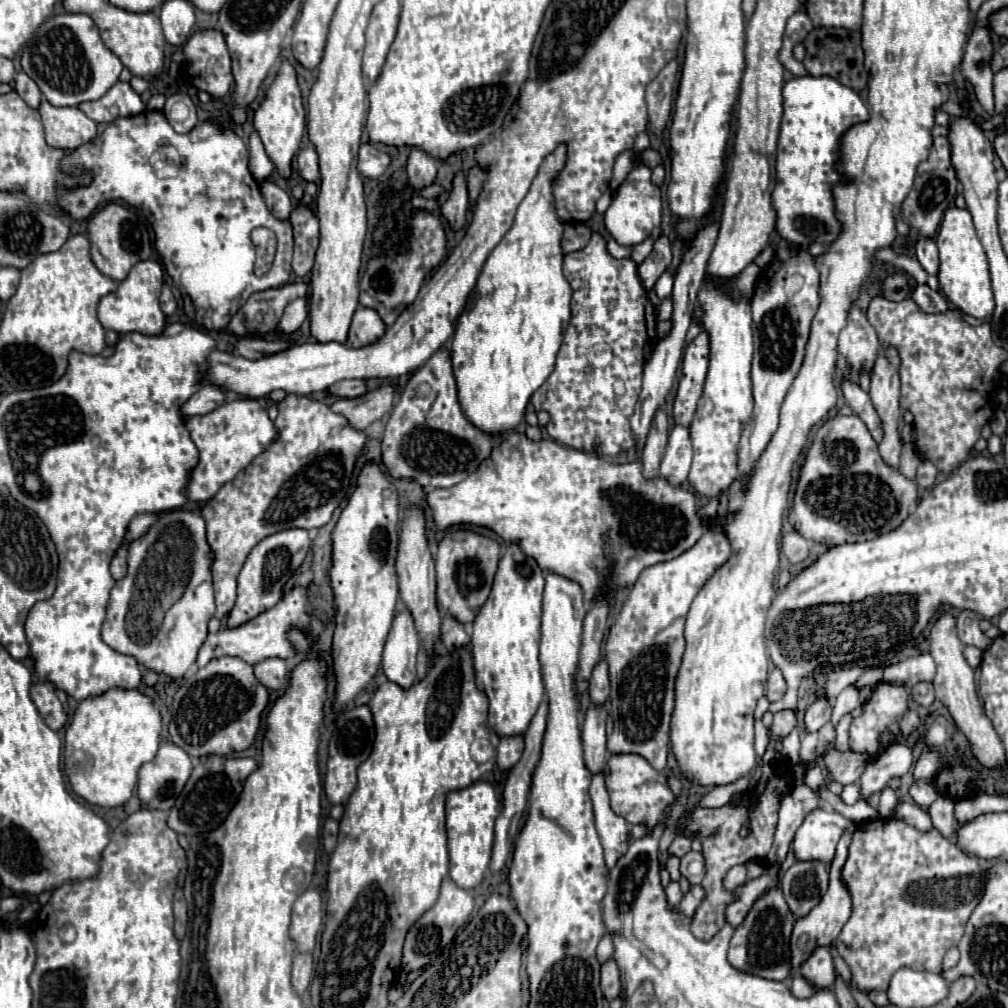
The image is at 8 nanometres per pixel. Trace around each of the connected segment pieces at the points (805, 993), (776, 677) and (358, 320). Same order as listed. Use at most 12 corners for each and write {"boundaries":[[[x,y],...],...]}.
{"boundaries":[[[796,973],[790,991],[796,999],[814,995],[814,987]],[[778,667],[768,675],[768,701],[782,699],[786,681]],[[358,307],[346,347],[366,347],[386,325],[374,309]]]}

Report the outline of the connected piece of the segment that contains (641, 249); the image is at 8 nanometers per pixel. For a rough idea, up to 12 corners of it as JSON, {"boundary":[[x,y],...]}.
{"boundary":[[654,239],[632,247],[632,259],[636,265],[650,255]]}

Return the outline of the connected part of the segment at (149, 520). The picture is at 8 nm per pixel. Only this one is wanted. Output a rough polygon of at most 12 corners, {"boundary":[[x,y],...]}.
{"boundary":[[138,515],[130,523],[126,541],[142,537],[156,515]]}

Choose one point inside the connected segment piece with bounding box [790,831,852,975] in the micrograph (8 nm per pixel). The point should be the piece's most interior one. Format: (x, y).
(823, 924)

